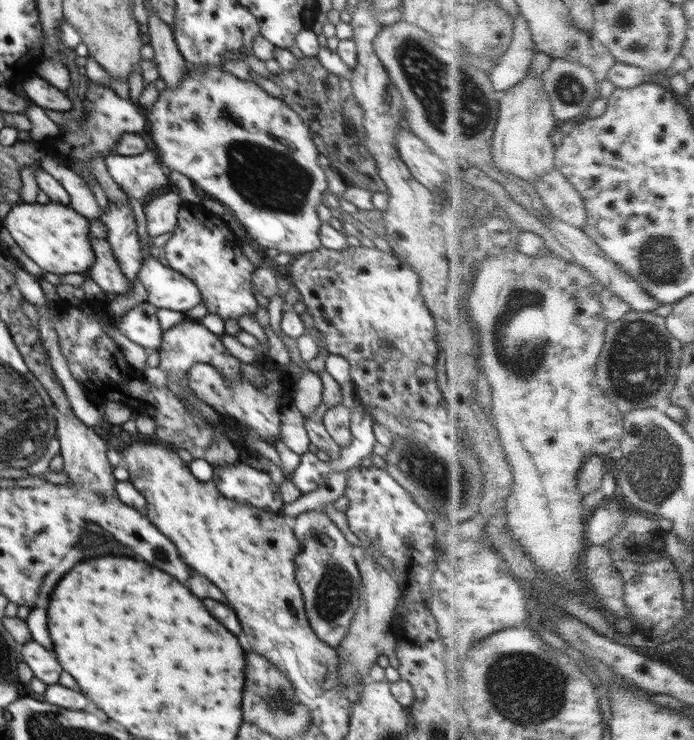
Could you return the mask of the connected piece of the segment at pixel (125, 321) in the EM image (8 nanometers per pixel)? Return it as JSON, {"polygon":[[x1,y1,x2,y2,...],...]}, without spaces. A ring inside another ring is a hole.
{"polygon":[[144,302,125,312,116,327,128,340,144,348,159,350,164,331,158,323,157,308]]}

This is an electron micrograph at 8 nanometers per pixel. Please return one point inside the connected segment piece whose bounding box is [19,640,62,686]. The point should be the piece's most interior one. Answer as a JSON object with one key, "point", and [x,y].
{"point":[45,667]}

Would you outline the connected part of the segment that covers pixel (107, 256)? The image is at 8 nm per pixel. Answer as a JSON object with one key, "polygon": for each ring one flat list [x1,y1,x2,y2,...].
{"polygon":[[90,235,90,244,94,250,94,264,88,271,96,284,99,284,107,294,124,294,129,290,129,280,127,276,120,271,120,263,114,257,114,250,110,243,100,238,94,238]]}

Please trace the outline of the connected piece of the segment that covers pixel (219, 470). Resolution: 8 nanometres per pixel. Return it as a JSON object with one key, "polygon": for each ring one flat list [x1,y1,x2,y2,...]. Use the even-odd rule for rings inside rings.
{"polygon":[[242,460,234,464,225,464,222,466,215,466,215,475,212,480,216,488,226,497,232,500,238,500,252,507,261,508,268,512,281,512,284,503,280,496,279,486,275,484,269,474,260,472,252,466,243,463]]}

